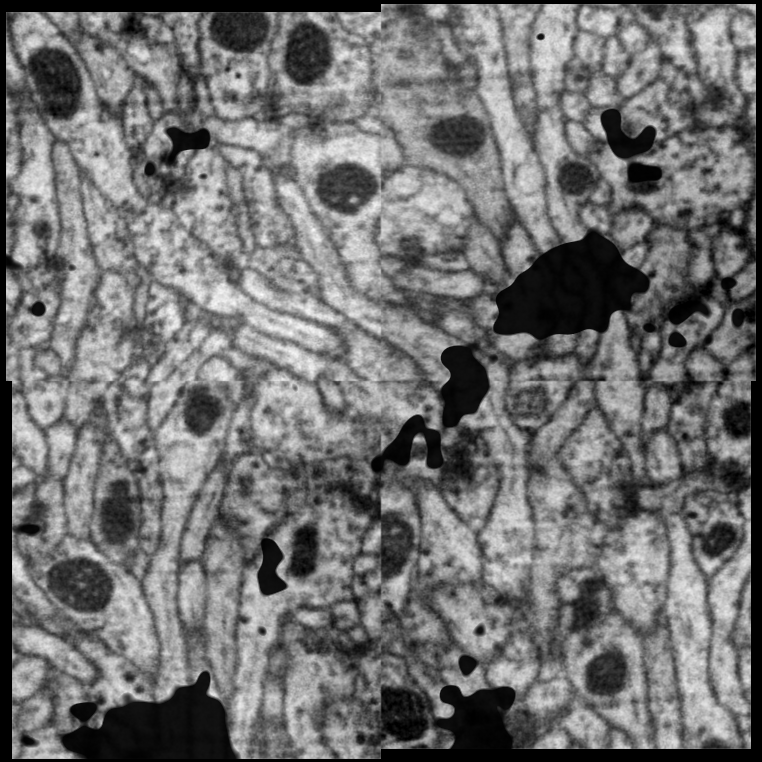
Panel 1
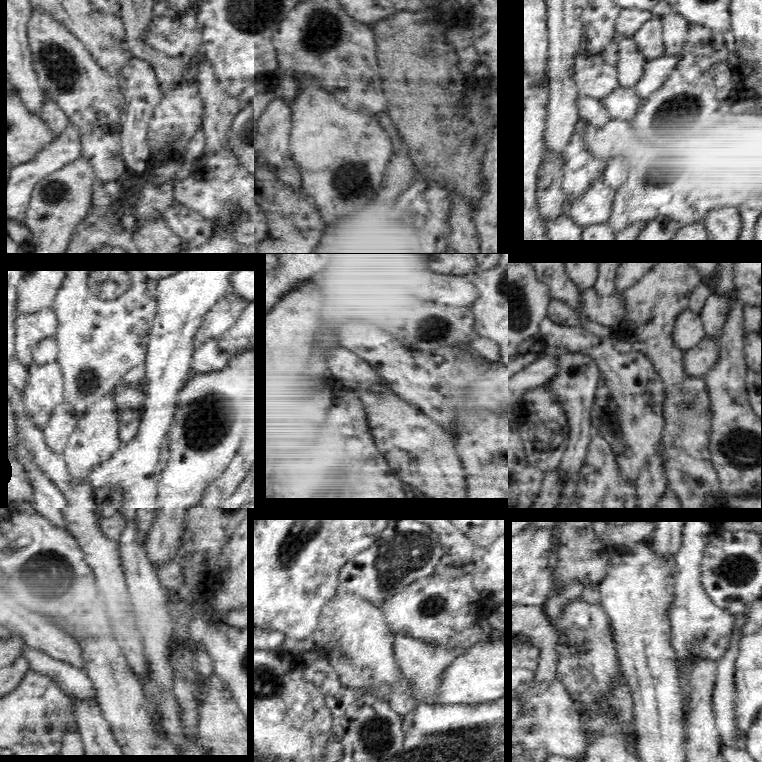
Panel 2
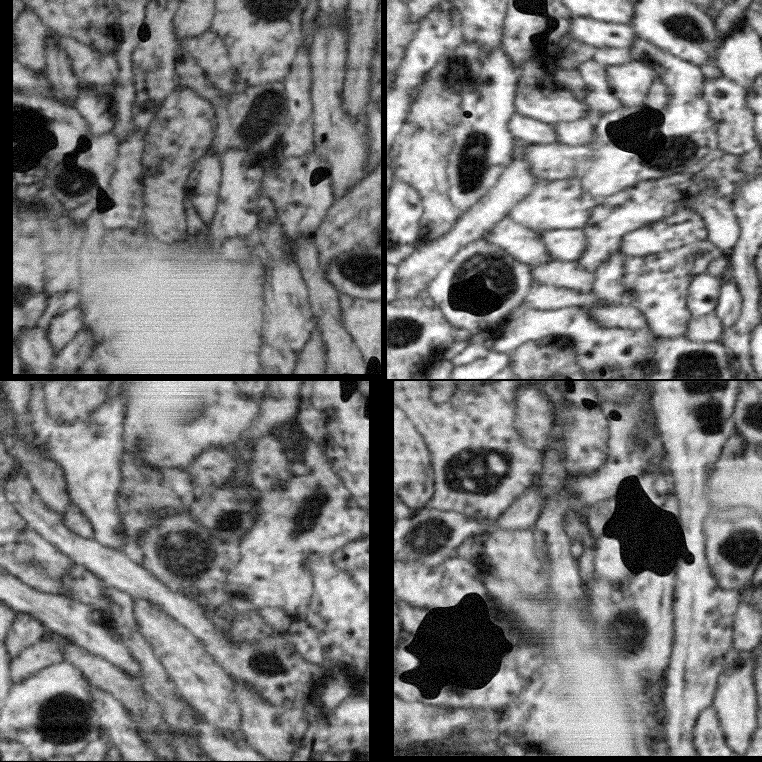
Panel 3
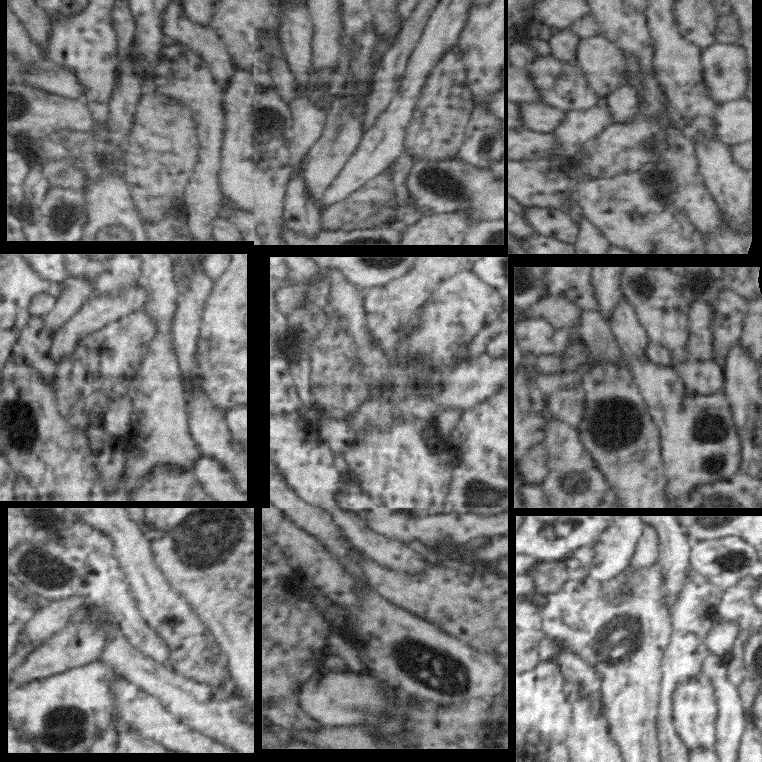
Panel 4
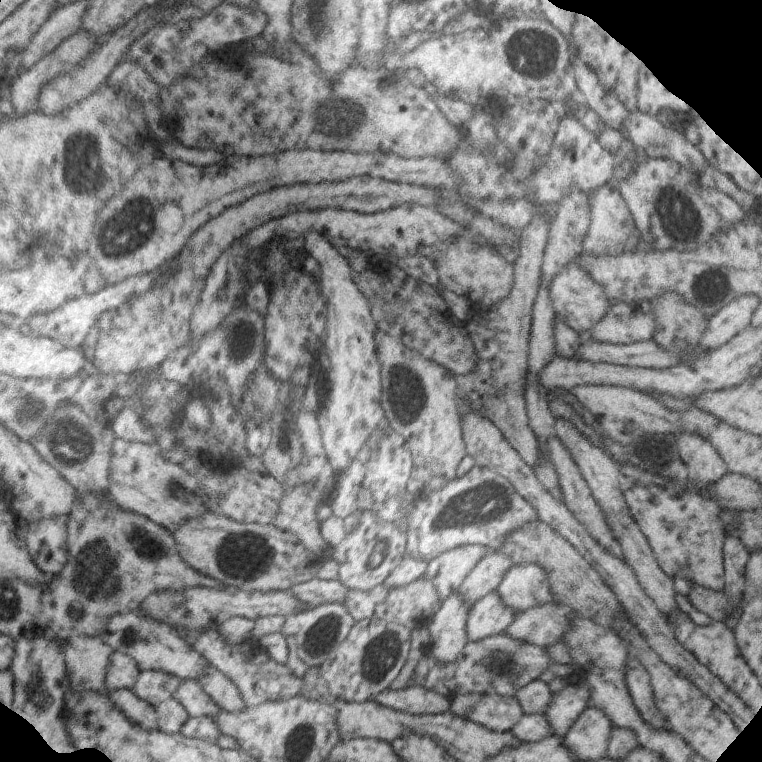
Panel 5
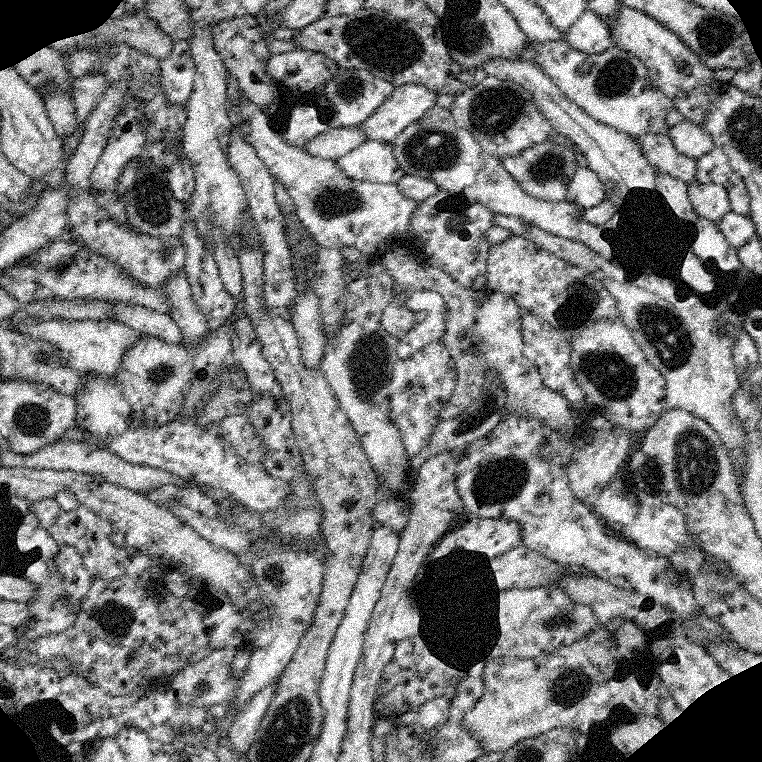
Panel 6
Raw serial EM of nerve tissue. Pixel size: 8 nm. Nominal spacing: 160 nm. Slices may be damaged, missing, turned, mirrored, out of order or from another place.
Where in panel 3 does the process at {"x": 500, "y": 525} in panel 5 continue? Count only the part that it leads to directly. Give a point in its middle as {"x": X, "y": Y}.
{"x": 527, "y": 244}

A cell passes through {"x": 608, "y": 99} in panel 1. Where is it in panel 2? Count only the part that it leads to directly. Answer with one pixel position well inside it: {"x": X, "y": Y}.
{"x": 632, "y": 67}

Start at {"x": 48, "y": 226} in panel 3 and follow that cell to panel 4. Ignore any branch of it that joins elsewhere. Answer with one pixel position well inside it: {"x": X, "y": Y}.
{"x": 53, "y": 216}

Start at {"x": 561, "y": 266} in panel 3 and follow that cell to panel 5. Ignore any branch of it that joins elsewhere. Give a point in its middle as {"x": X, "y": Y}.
{"x": 369, "y": 558}

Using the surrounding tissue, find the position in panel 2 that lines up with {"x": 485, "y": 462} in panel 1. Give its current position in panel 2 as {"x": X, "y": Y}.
{"x": 510, "y": 488}

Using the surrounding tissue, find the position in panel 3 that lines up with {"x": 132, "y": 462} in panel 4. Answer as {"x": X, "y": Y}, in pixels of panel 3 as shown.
{"x": 113, "y": 465}

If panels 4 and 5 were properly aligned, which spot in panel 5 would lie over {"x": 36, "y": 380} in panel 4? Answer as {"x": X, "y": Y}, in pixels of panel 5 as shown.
{"x": 554, "y": 91}

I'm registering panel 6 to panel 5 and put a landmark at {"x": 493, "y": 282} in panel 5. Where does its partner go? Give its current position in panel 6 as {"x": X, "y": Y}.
{"x": 233, "y": 427}

